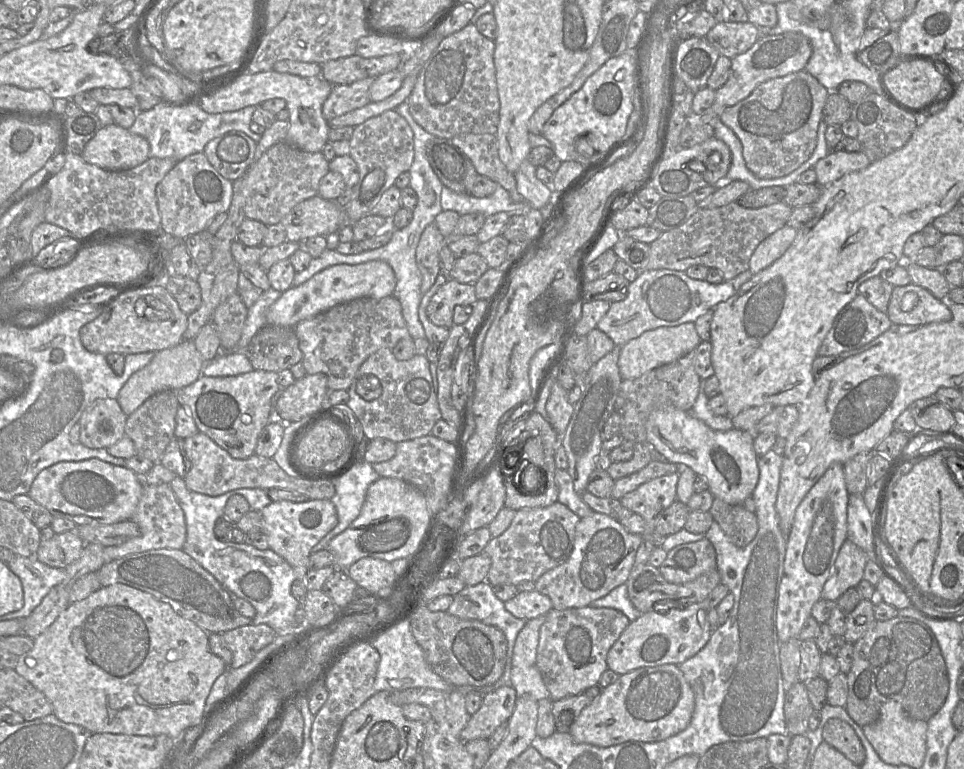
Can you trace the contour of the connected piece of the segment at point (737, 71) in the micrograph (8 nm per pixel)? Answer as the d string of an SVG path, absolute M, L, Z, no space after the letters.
M786 32L759 38L749 50L731 59L728 80L722 87L715 90L715 99L711 107L701 115L693 113L687 116L684 121L684 127L704 124L714 127L714 123L718 121L727 107L731 107L748 97L763 82L805 70L811 55L812 46L810 41L797 32Z

